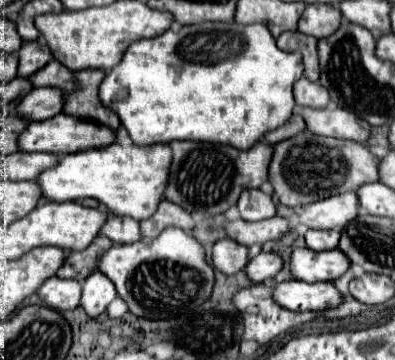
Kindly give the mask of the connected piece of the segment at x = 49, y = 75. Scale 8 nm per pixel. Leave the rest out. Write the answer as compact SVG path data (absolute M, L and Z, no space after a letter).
M51 60L45 68L41 68L37 74L33 74L29 80L33 82L35 88L55 86L55 88L61 88L65 94L71 94L77 88L73 72L57 60Z

